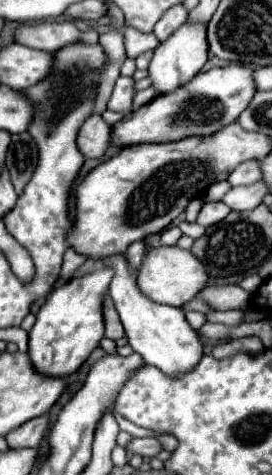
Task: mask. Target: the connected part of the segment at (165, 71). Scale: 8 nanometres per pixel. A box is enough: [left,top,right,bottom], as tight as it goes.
[149,23,209,93]

